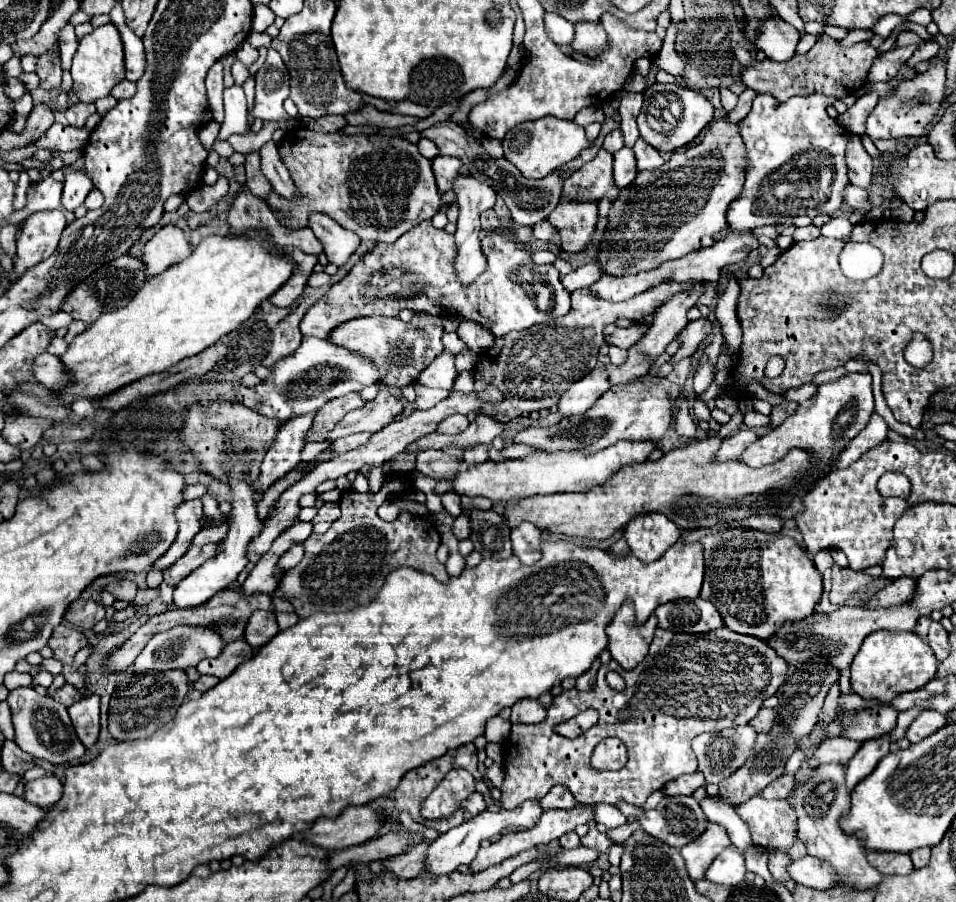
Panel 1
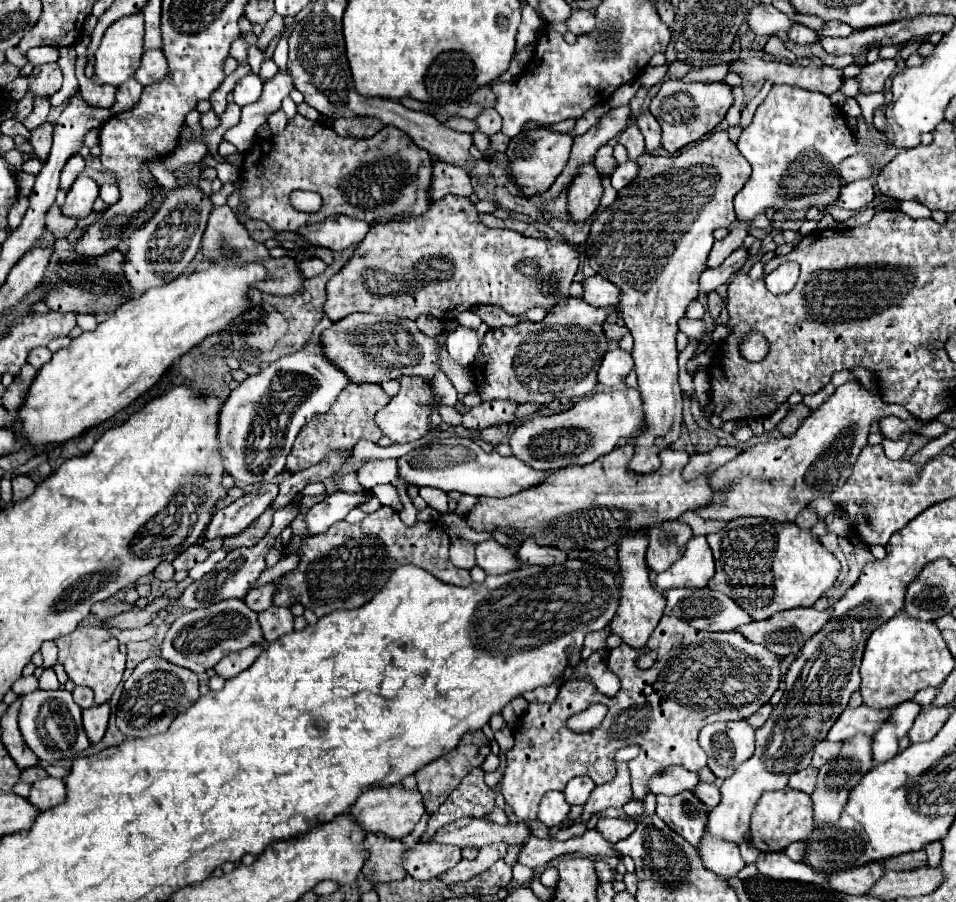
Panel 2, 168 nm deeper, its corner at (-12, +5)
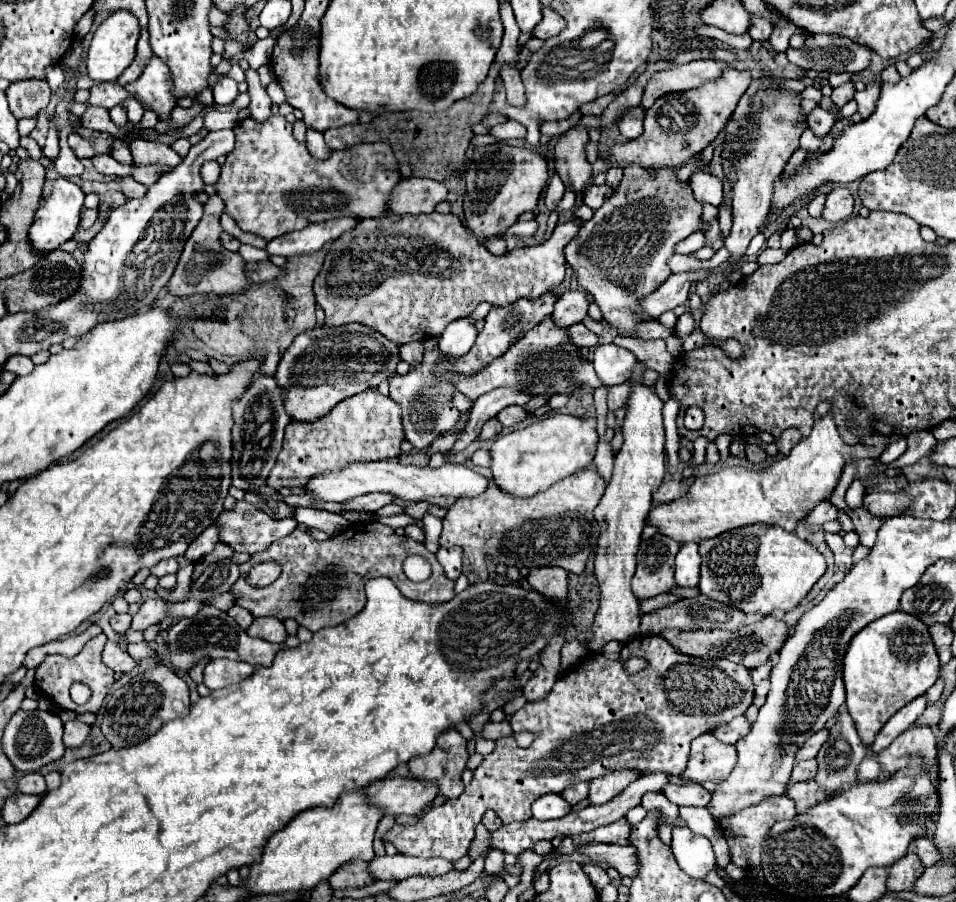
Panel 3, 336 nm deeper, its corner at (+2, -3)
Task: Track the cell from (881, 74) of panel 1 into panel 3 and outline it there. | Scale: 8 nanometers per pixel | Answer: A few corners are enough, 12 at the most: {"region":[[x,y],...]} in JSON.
{"region":[[846,82],[832,92],[832,102],[842,108],[854,98],[854,84]]}

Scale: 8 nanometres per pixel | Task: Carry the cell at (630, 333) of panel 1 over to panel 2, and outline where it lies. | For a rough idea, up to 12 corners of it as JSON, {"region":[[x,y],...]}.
{"region":[[604,322],[610,340],[620,340],[630,330],[622,324]]}

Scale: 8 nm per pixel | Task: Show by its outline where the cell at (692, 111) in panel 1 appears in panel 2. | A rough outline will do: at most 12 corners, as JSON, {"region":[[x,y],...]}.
{"region":[[666,80],[650,102],[674,154],[722,122],[724,82]]}

